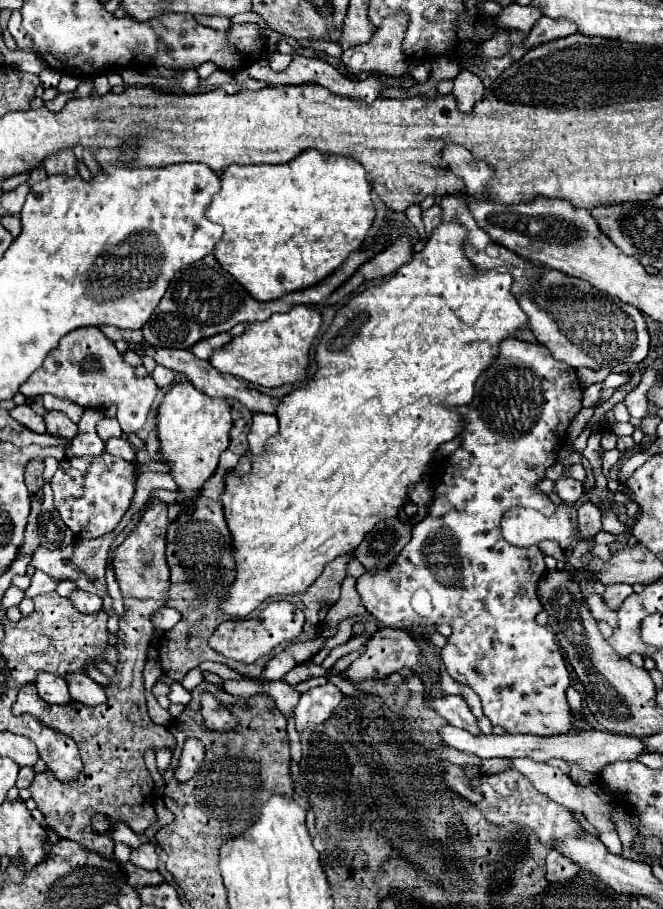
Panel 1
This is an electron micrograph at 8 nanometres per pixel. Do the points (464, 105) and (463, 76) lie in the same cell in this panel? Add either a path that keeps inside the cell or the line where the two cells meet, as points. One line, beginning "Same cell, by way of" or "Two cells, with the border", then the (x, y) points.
Same cell, by way of (468, 91)

